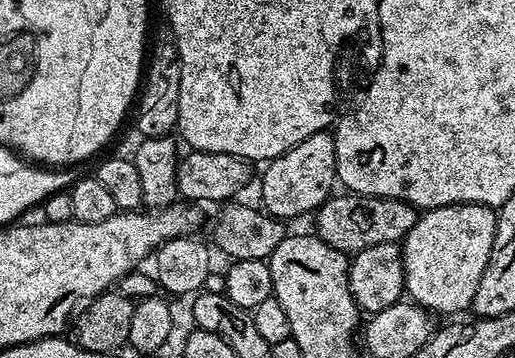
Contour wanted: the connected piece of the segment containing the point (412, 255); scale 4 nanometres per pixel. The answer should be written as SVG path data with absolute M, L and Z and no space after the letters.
M448 204L445 208L428 209L403 241L404 291L429 310L468 309L491 258L496 229L497 212L488 204Z

